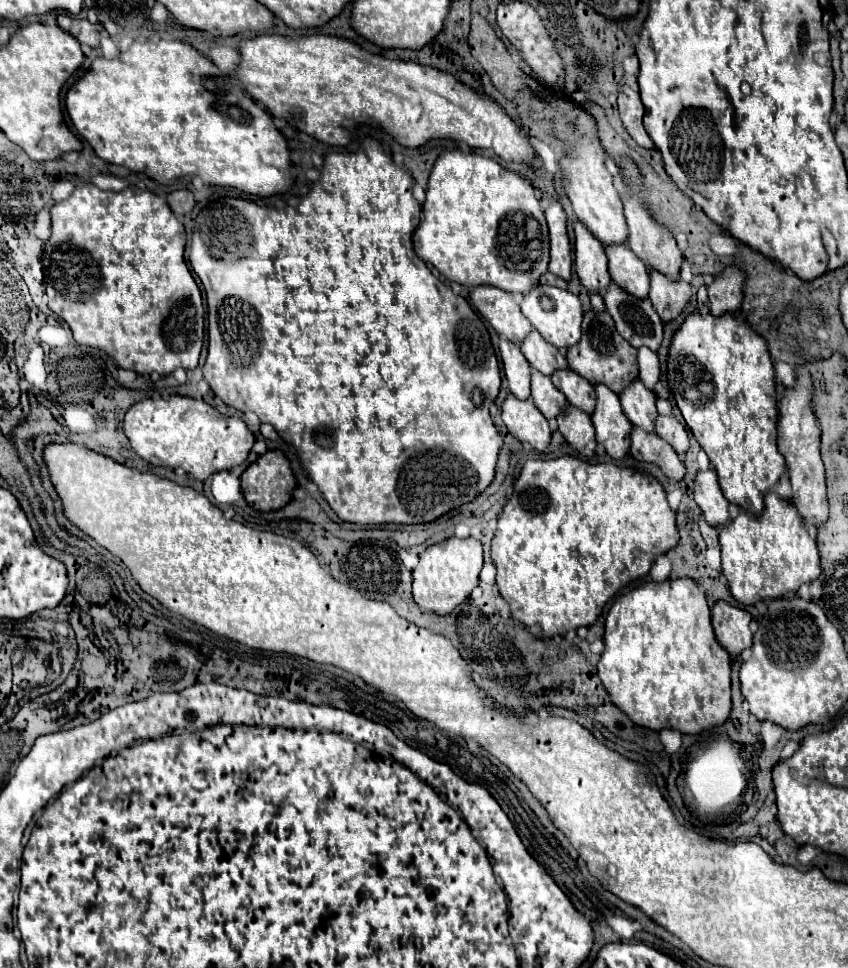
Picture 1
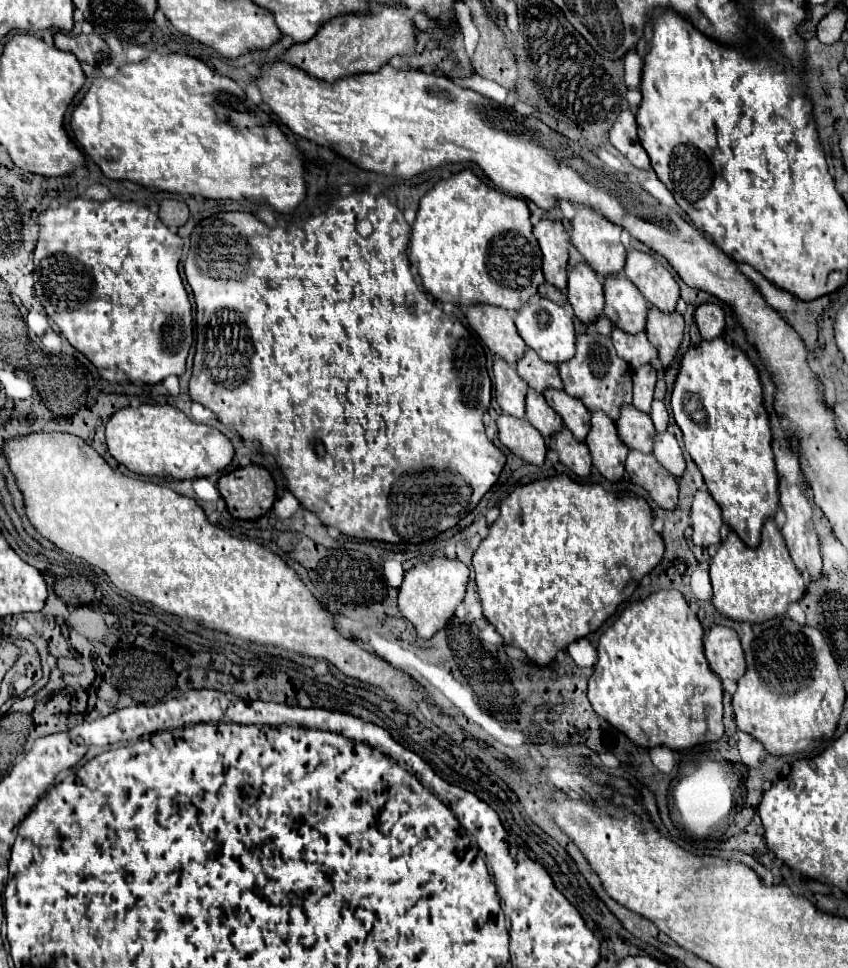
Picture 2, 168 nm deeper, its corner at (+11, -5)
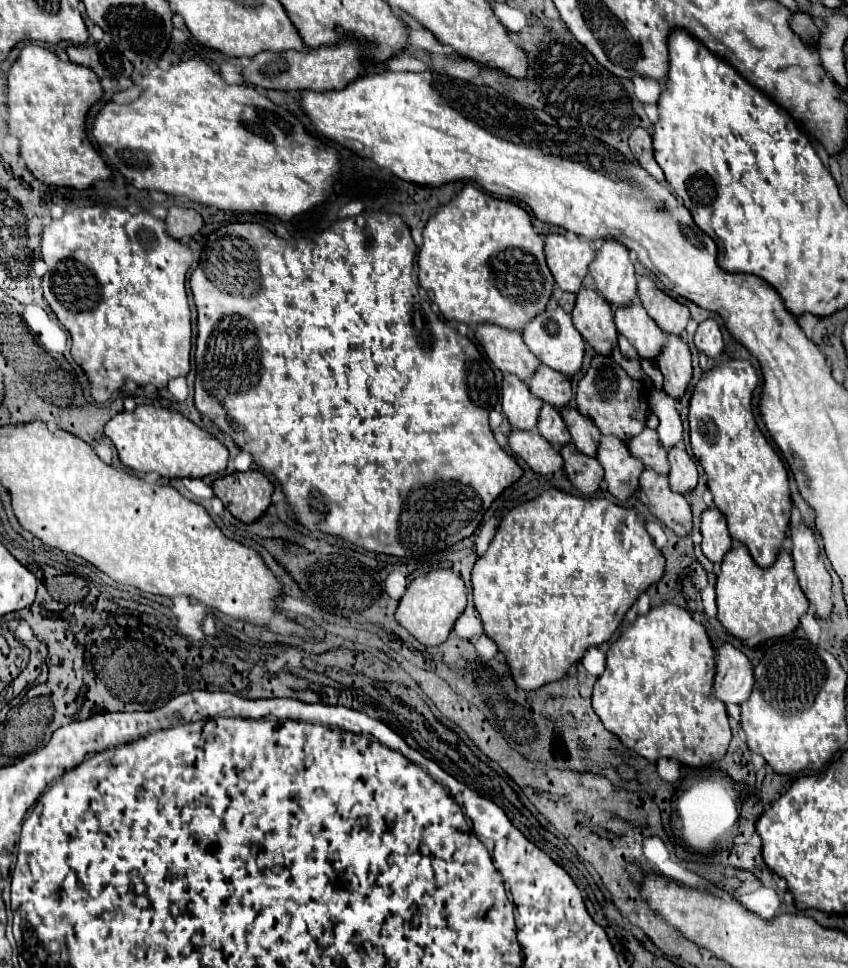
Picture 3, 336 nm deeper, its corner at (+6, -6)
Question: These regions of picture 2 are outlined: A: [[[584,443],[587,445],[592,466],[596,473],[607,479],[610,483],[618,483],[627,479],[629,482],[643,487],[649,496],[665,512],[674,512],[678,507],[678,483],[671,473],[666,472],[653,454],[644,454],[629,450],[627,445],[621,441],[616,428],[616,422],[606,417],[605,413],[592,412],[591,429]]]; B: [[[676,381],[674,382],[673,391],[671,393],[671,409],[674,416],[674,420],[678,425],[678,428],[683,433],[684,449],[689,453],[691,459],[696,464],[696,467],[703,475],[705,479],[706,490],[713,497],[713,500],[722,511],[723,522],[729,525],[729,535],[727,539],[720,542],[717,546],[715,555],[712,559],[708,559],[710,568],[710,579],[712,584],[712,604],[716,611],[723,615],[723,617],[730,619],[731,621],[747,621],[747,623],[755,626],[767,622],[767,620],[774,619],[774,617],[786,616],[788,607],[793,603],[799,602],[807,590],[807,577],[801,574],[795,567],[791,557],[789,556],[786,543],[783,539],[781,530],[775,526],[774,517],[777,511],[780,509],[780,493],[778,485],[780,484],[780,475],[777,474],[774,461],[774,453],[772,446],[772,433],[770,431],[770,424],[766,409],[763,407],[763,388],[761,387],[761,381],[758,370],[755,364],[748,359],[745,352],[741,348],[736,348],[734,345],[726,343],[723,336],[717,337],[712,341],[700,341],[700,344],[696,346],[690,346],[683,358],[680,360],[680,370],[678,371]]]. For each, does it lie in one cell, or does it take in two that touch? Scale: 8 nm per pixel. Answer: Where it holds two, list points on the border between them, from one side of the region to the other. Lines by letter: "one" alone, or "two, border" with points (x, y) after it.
A: two, border (629, 450), (624, 465), (624, 476), (626, 478)
B: two, border (773, 520), (769, 519), (763, 524), (760, 541), (754, 548), (745, 544), (731, 531)

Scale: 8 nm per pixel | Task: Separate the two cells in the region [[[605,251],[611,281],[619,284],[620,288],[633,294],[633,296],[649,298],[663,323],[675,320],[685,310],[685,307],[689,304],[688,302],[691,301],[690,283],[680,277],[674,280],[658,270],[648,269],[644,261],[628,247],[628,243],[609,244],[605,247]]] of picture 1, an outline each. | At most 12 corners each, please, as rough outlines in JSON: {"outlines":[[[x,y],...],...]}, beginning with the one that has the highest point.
{"outlines":[[[628,243],[605,247],[611,281],[647,298],[649,269]],[[649,269],[647,294],[658,316],[675,320],[692,299],[691,284]]]}

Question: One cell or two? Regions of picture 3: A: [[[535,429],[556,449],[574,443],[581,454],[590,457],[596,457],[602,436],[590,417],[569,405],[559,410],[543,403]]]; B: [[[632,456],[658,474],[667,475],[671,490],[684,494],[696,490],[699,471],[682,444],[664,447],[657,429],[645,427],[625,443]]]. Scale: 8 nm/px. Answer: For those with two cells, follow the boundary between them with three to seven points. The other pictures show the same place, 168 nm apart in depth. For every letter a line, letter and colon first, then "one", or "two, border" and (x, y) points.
A: two, border (560, 410), (561, 418), (572, 442)
B: two, border (667, 447), (666, 459), (669, 466), (667, 474)

